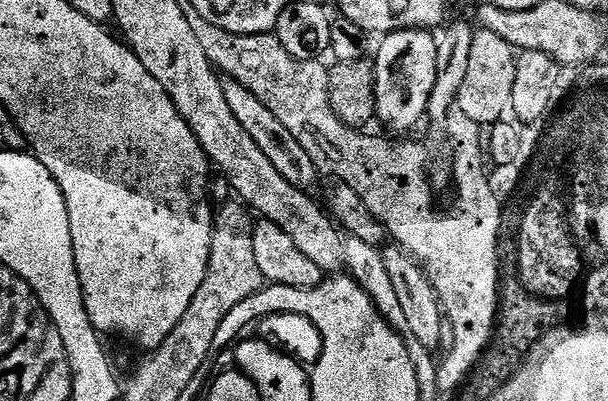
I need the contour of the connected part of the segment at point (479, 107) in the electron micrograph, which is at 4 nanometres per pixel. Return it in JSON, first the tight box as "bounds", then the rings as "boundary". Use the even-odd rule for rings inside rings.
{"bounds":[457,31,517,126],"boundary":[[[478,31],[473,37],[470,65],[457,107],[482,126],[492,126],[502,121],[511,108],[516,70],[517,54],[510,44],[491,31]]]}

